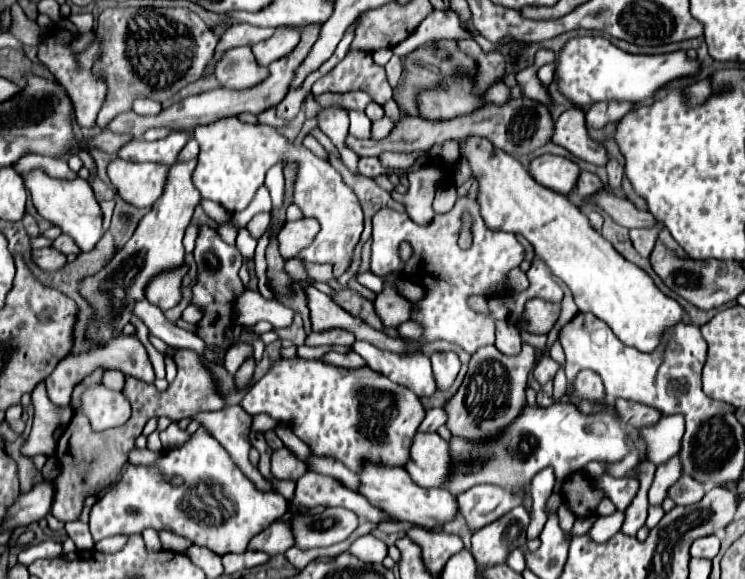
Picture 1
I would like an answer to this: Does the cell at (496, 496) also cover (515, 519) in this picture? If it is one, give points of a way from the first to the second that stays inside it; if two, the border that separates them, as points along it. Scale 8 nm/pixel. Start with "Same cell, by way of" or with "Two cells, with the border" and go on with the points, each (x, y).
Two cells, with the border (474, 531), (495, 522), (504, 514), (510, 512), (510, 510), (522, 504)

